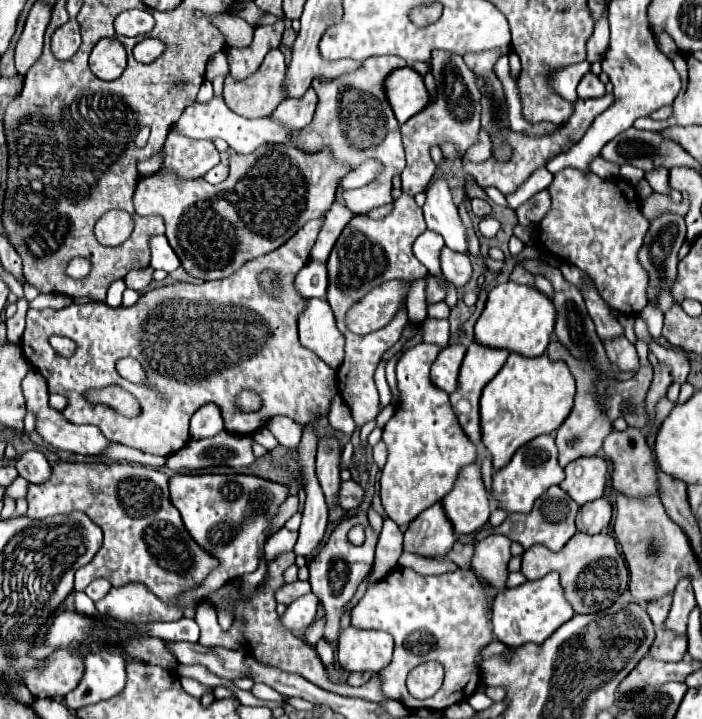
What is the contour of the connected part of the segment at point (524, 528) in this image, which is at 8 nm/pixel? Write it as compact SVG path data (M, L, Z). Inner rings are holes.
M551 486L541 498L537 498L531 514L509 514L507 520L495 528L495 532L505 534L509 540L519 542L523 548L531 548L533 544L545 544L551 550L561 550L577 532L575 528L577 512L579 512L577 502L573 502L559 486Z

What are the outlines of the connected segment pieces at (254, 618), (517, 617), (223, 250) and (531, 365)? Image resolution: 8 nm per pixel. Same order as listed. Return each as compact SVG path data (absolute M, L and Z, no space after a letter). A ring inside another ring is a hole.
M287 552L287 554L281 554L275 562L269 564L267 572L269 572L269 580L265 584L265 588L257 588L257 610L255 610L255 602L249 600L249 602L243 602L241 596L237 594L237 608L235 608L235 618L243 618L245 622L245 638L247 638L247 650L259 660L259 662L265 662L265 664L271 664L271 666L277 666L285 672L291 672L291 674L299 674L303 678L307 678L309 682L317 684L319 688L325 688L325 690L331 690L331 692L337 692L341 696L357 696L357 698L363 698L363 700L371 700L371 702L381 702L385 696L381 694L381 688L379 688L379 676L375 674L367 684L359 686L359 688L351 688L347 684L331 684L329 682L329 676L327 676L327 670L323 668L319 656L317 656L317 650L313 646L309 646L307 642L303 642L301 638L293 636L289 630L285 630L281 626L281 618L279 614L275 612L275 590L279 586L283 586L283 572L295 564L295 552Z
M549 572L541 580L527 580L525 584L505 590L505 594L501 594L501 596L495 596L495 602L493 602L493 634L497 636L497 640L493 640L487 648L483 648L481 656L501 654L501 652L509 650L509 646L517 648L517 646L523 646L527 642L541 644L559 626L569 622L573 616L575 616L573 606L569 606L569 600L565 598L565 590L559 582L557 572Z
M263 144L253 154L231 156L229 164L231 164L229 178L217 186L211 186L205 180L177 182L175 176L169 172L165 176L153 174L141 178L133 196L136 214L140 216L157 214L163 217L167 226L165 236L173 250L177 250L181 266L189 276L201 280L219 280L233 274L245 262L277 250L301 226L305 226L305 222L323 218L335 200L335 190L339 188L341 178L351 172L349 166L341 166L341 162L337 162L333 154L329 154L329 150L323 150L319 154L307 154L295 148L293 144ZM229 186L233 186L237 194L229 194Z
M511 352L503 370L483 388L481 396L481 432L483 432L483 444L493 454L493 468L503 468L515 450L523 446L525 442L533 440L535 436L549 434L561 426L561 422L569 416L575 400L575 378L569 370L569 366L561 360L551 360L547 354L527 358L517 352Z

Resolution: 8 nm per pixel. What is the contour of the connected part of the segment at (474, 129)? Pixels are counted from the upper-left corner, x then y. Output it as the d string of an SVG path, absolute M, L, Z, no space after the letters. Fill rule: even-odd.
M433 50L433 76L437 80L437 100L431 102L425 110L409 118L401 126L403 134L403 146L407 154L407 168L401 174L403 188L409 194L423 192L431 176L435 174L435 164L427 162L429 146L431 144L443 144L443 142L453 142L459 146L461 152L465 152L479 134L481 126L481 90L477 90L477 76L465 66L463 58L447 54L443 50Z

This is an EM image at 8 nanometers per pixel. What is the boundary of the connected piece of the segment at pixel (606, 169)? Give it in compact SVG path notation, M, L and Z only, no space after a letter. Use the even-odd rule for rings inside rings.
M601 156L593 158L593 164L589 164L589 170L601 178L619 178L619 168L615 162L609 162Z

